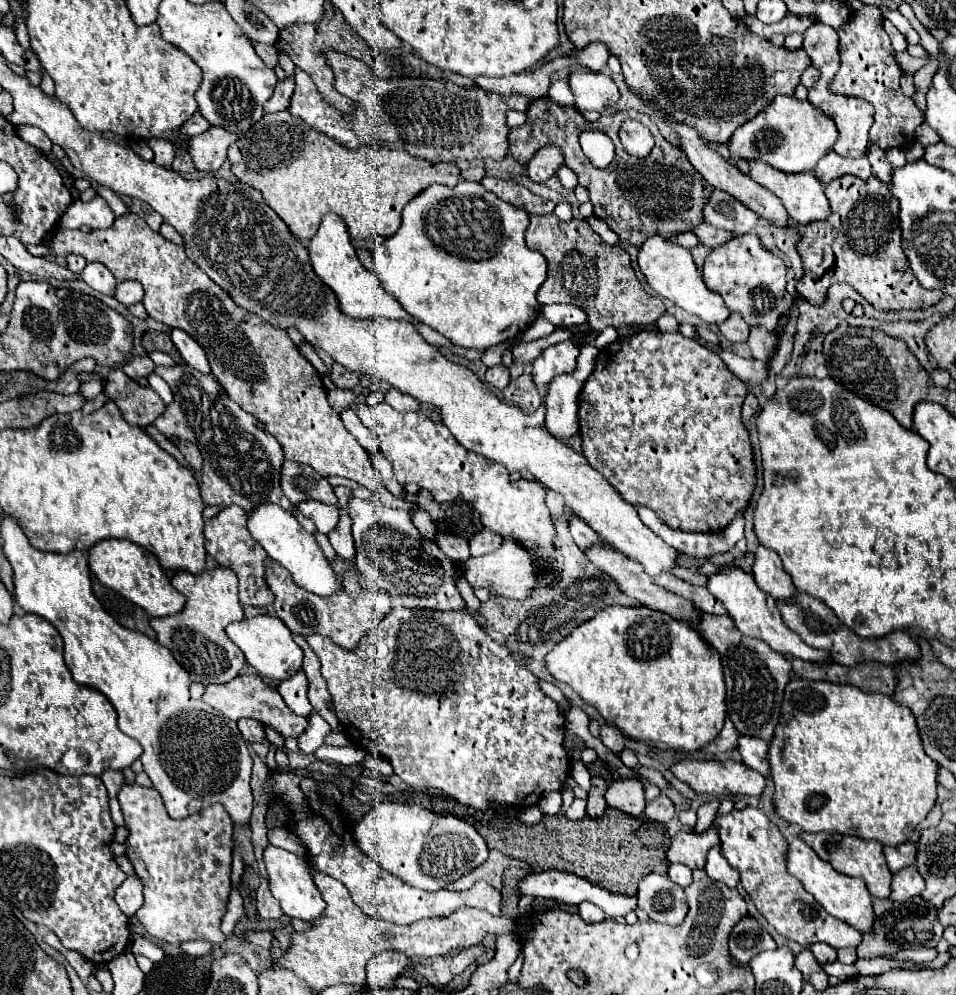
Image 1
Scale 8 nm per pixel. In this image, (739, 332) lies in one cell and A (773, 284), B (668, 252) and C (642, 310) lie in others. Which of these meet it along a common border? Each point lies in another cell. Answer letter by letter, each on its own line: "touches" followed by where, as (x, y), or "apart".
A: touches (741, 317)
B: touches (723, 321)
C: apart

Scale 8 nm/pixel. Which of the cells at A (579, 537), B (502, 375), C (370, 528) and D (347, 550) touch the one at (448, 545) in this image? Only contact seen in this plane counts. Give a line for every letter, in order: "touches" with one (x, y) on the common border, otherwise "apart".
A: apart
B: apart
C: touches (444, 553)
D: apart

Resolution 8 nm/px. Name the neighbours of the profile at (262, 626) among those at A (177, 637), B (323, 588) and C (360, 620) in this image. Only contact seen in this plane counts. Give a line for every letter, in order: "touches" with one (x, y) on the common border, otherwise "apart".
A: touches (233, 641)
B: apart
C: touches (285, 624)

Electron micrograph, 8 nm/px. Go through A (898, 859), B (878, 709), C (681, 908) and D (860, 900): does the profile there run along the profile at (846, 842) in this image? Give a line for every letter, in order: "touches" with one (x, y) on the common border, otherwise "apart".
A: touches (885, 860)
B: touches (844, 833)
C: apart
D: touches (835, 869)

